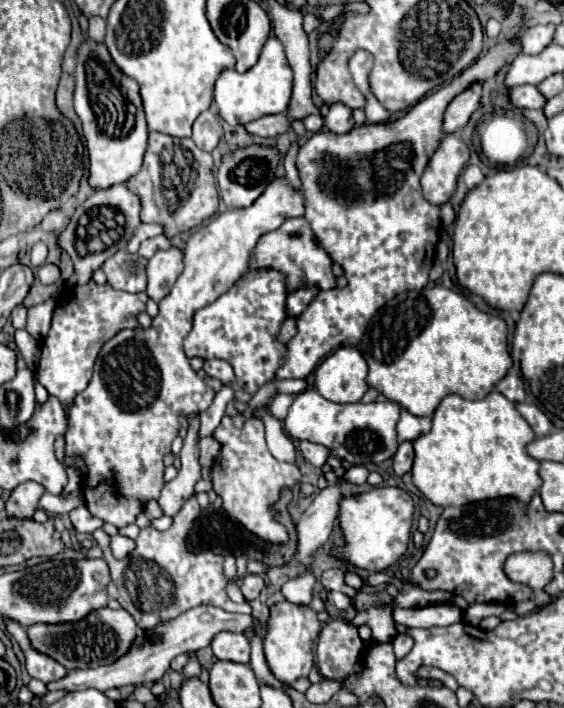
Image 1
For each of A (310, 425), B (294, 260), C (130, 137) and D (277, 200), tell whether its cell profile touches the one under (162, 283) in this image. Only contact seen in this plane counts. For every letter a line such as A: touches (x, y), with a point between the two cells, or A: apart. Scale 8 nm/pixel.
A: apart
B: apart
C: apart
D: touches (177, 277)

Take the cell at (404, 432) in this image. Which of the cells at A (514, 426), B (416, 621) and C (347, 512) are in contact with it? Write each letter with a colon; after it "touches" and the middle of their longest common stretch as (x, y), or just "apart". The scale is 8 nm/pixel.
A: touches (425, 433)
B: apart
C: apart

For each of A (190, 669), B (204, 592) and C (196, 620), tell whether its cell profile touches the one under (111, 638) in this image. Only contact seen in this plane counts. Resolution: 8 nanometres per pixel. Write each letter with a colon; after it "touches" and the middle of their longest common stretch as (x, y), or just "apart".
A: apart
B: touches (131, 616)
C: touches (109, 663)

